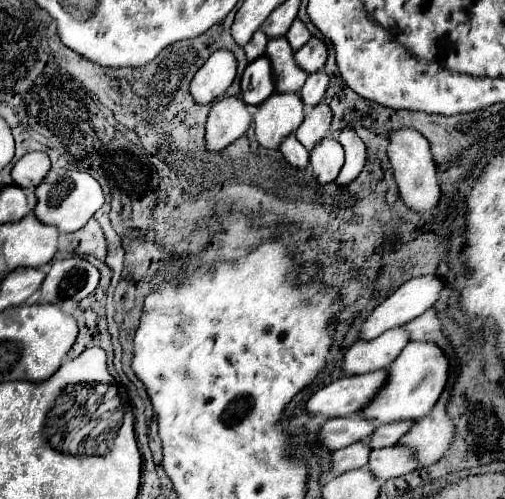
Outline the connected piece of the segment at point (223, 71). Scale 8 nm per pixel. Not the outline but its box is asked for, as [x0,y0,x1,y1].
[191,49,237,105]

